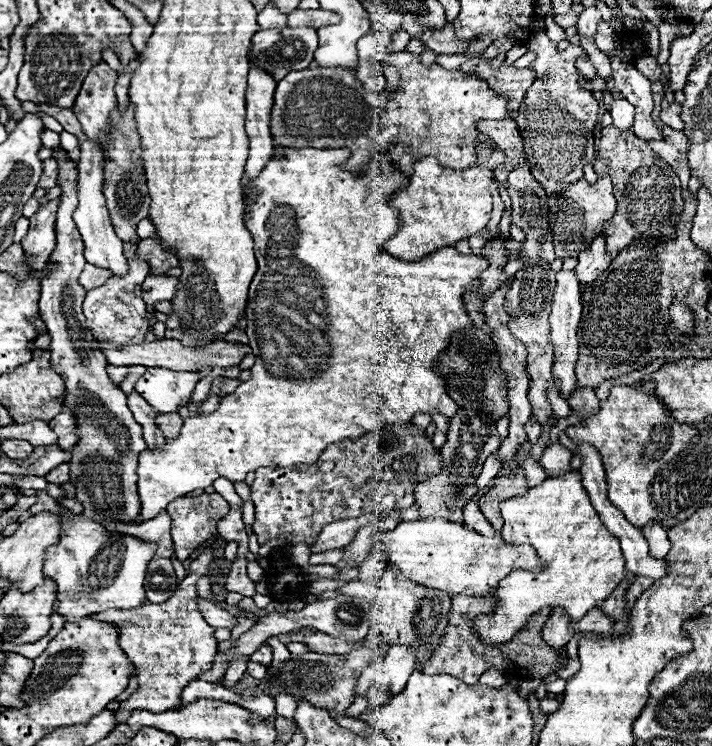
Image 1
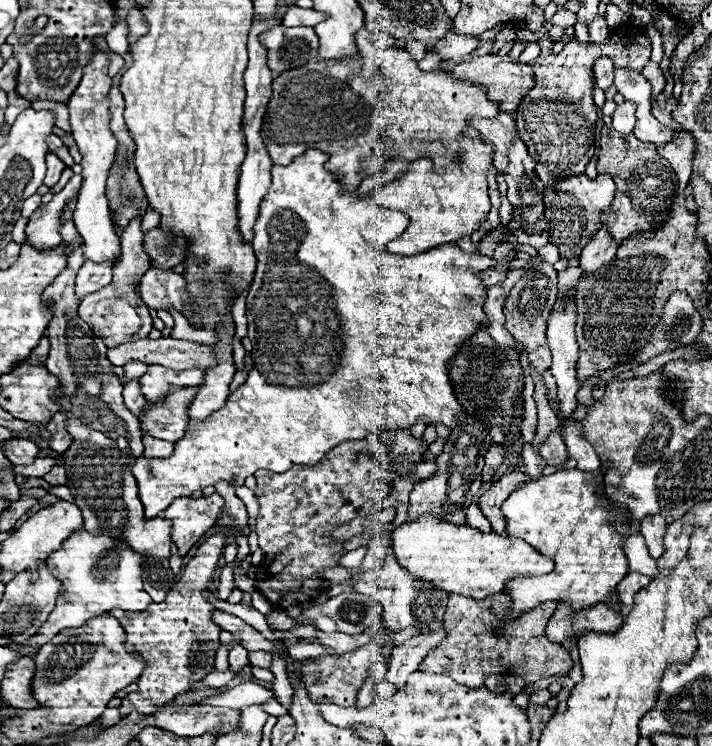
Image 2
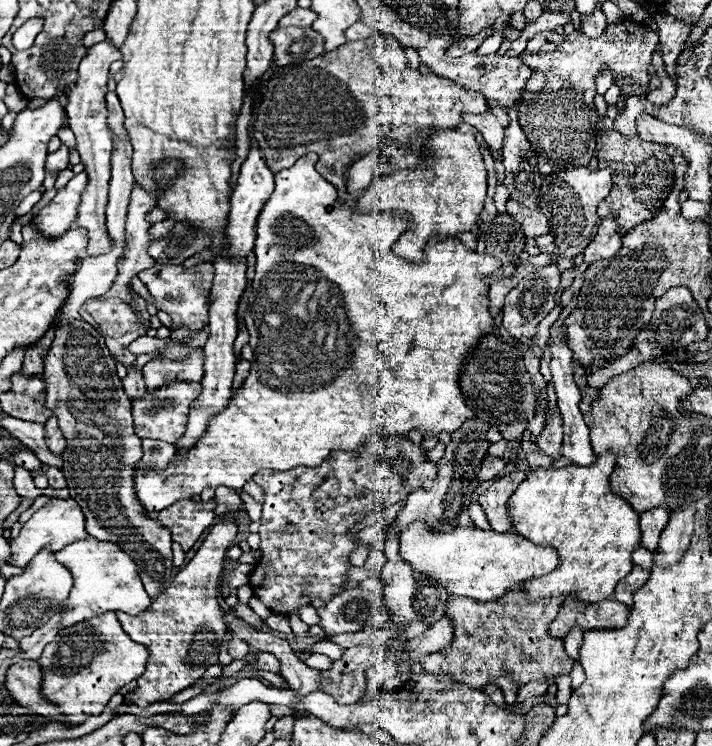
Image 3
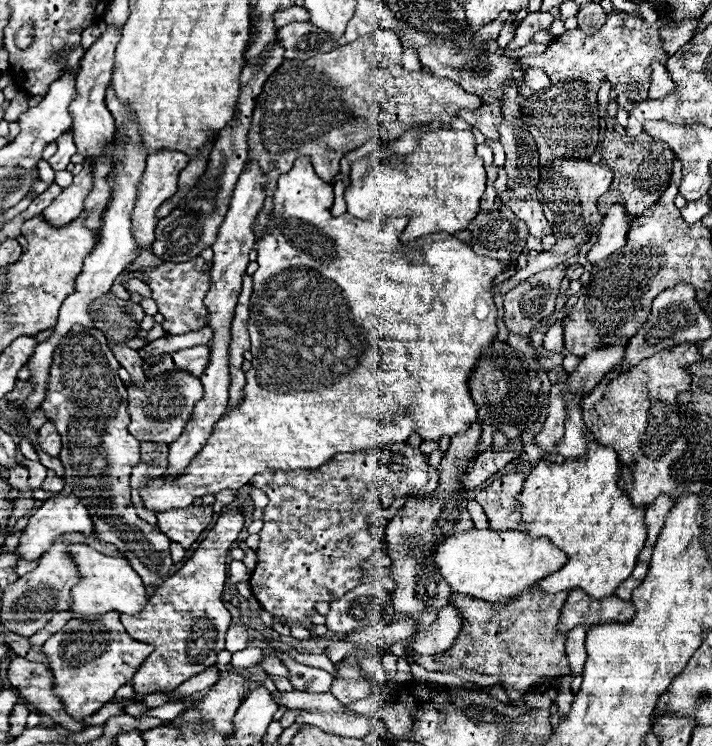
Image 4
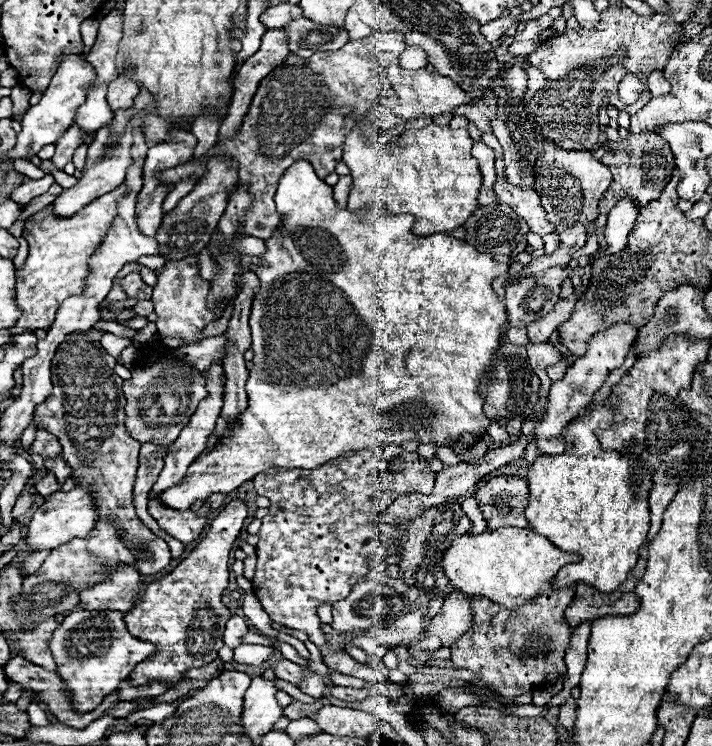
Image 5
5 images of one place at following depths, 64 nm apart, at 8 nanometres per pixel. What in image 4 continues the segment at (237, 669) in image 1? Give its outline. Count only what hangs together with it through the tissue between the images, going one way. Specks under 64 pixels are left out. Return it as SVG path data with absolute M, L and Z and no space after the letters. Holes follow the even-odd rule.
M232 622L230 628L228 628L228 634L226 634L226 650L228 652L240 652L248 646L248 632L244 628L244 624L240 622Z

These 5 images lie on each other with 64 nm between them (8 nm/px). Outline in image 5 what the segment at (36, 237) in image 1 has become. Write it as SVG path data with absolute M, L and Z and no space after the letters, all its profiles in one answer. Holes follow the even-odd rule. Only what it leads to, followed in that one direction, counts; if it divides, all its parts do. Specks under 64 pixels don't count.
M140 92L136 98L134 98L134 106L126 112L118 110L114 114L114 120L110 126L98 130L98 136L94 138L94 142L88 146L88 158L86 158L86 164L84 164L84 170L82 170L82 178L78 178L76 186L72 188L66 188L52 204L52 212L54 216L58 218L70 218L74 216L74 212L82 210L86 204L90 204L94 198L114 190L118 184L122 184L124 180L124 172L128 170L132 158L130 158L130 148L132 148L132 130L134 126L140 126L142 128L142 118L144 114L148 112L156 112L156 106L154 106L154 100L148 92Z

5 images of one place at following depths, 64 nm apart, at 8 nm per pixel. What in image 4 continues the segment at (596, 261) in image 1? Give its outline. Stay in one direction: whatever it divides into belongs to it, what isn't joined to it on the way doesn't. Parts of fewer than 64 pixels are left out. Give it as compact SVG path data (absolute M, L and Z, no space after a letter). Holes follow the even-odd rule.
M612 206L602 218L602 228L596 244L586 254L586 260L592 264L596 260L606 260L610 254L618 252L626 244L626 232L630 228L630 218L624 214L622 206Z

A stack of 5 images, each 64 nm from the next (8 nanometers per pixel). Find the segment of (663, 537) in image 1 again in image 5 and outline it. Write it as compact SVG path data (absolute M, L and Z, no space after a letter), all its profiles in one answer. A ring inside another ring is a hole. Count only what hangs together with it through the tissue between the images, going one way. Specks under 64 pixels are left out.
M658 472L654 476L654 490L650 492L650 498L648 498L648 502L650 502L650 532L648 532L648 540L652 540L652 536L658 534L660 524L662 524L662 514L670 506L674 494L676 494L676 484L668 482L666 474Z

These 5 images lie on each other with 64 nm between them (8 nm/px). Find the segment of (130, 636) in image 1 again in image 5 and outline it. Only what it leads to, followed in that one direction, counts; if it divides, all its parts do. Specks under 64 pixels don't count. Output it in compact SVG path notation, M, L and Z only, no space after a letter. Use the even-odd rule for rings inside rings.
M234 500L226 504L212 520L212 526L202 542L188 554L186 560L178 564L174 572L156 582L144 584L144 592L136 608L126 612L124 622L132 636L156 644L156 654L154 658L144 660L138 666L138 672L130 674L132 686L150 686L156 682L174 686L192 666L202 668L218 658L218 650L224 646L222 634L232 616L220 598L228 586L230 550L242 530L244 518L244 502Z

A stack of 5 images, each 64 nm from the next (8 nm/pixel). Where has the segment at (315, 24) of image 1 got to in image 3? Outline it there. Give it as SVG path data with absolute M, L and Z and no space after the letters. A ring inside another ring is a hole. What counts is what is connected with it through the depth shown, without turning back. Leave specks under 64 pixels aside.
M294 8L292 12L288 12L280 20L280 26L312 26L314 20L318 20L318 16L312 10L308 10L308 8Z

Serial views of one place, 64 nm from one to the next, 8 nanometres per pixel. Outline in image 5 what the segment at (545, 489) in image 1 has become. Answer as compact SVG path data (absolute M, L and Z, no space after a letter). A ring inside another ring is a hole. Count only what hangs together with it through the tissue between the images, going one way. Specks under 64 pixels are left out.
M596 404L588 414L566 426L562 436L568 444L566 454L538 456L528 470L528 528L546 536L554 546L582 556L578 564L564 566L562 572L554 576L554 590L584 582L598 592L614 592L628 578L638 560L638 550L646 540L650 526L650 478L640 484L638 498L634 498L632 478L636 456L602 450L594 436L596 428L610 428L612 420L612 410Z

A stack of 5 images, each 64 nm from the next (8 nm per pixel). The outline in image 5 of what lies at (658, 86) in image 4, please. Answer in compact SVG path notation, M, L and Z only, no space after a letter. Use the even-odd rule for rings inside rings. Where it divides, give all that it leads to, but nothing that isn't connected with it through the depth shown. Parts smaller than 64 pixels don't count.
M654 70L648 76L648 90L652 92L652 96L664 96L670 92L670 82L664 78L662 70Z

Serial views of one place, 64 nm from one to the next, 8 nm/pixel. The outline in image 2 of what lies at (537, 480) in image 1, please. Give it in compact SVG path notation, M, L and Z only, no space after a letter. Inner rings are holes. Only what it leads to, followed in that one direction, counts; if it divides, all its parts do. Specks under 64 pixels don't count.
M524 444L522 448L522 458L524 458L524 472L530 480L538 480L542 476L542 470L546 466L546 462L534 452L534 448L530 444Z

